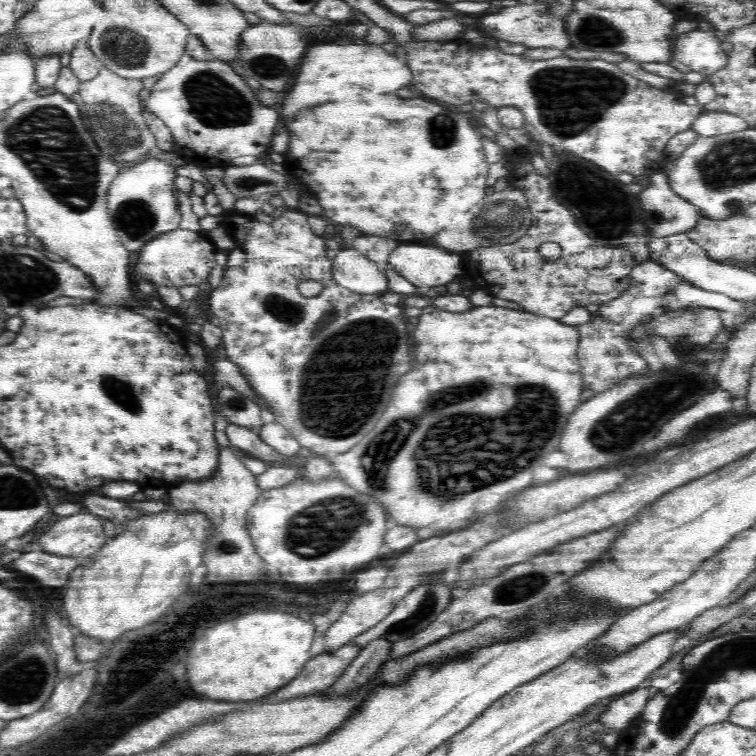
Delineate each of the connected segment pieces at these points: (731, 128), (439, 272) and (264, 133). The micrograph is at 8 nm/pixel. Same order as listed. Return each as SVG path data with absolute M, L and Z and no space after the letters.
M706 112L700 114L691 126L700 137L718 136L728 134L747 127L747 122L737 115L726 112Z
M402 244L390 254L392 268L416 286L440 286L462 274L460 254L426 244Z
M184 56L176 67L171 68L153 86L144 106L156 115L171 130L176 154L184 156L188 163L196 164L202 169L231 164L238 156L258 156L268 150L275 128L282 122L278 109L268 108L260 103L252 85L234 72L234 68L220 60L197 60Z

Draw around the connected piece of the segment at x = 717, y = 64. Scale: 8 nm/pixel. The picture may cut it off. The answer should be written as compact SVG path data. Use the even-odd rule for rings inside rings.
M698 29L680 35L673 54L678 62L705 76L724 68L729 61L722 50L721 35Z

